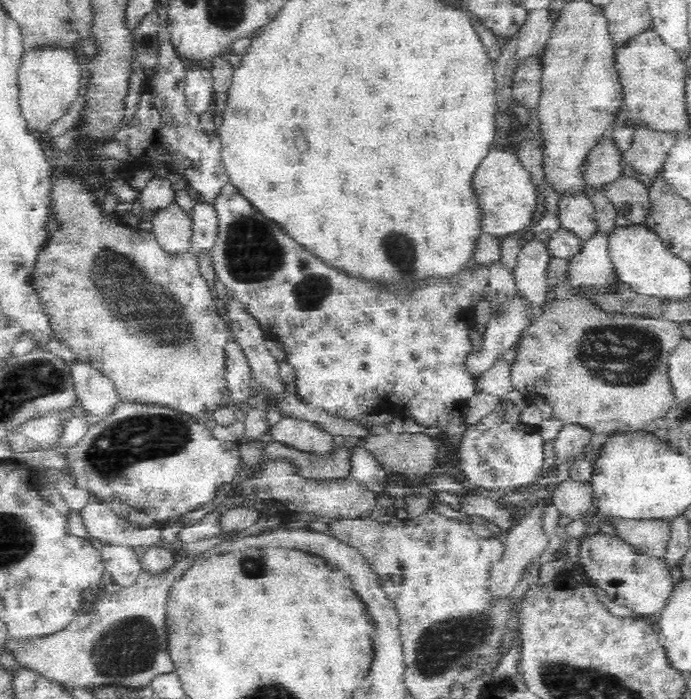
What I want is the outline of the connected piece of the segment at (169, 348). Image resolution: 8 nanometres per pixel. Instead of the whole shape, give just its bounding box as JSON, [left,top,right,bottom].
[30,164,231,419]

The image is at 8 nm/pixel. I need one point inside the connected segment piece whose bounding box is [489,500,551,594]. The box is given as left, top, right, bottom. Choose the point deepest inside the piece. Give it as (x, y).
(525, 539)

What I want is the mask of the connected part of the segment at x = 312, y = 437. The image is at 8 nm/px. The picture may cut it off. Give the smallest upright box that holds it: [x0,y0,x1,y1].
[270,417,333,452]

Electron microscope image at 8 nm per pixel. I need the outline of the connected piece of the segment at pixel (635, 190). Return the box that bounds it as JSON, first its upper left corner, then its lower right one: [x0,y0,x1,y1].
[602,177,652,224]

